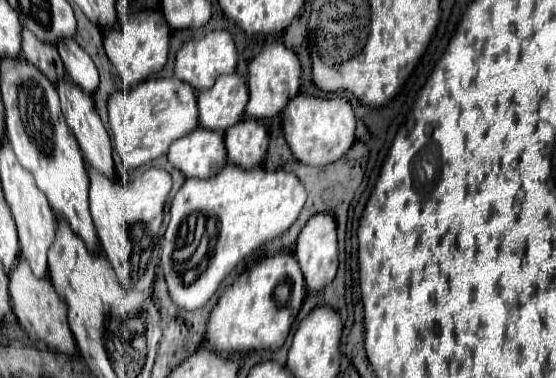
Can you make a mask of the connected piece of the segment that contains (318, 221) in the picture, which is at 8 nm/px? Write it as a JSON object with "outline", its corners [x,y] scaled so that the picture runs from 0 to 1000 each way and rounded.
{"outline":[[[572,563],[543,606],[532,643],[532,685],[550,738],[554,770],[579,770],[601,743],[608,717],[604,590],[597,569]]]}

